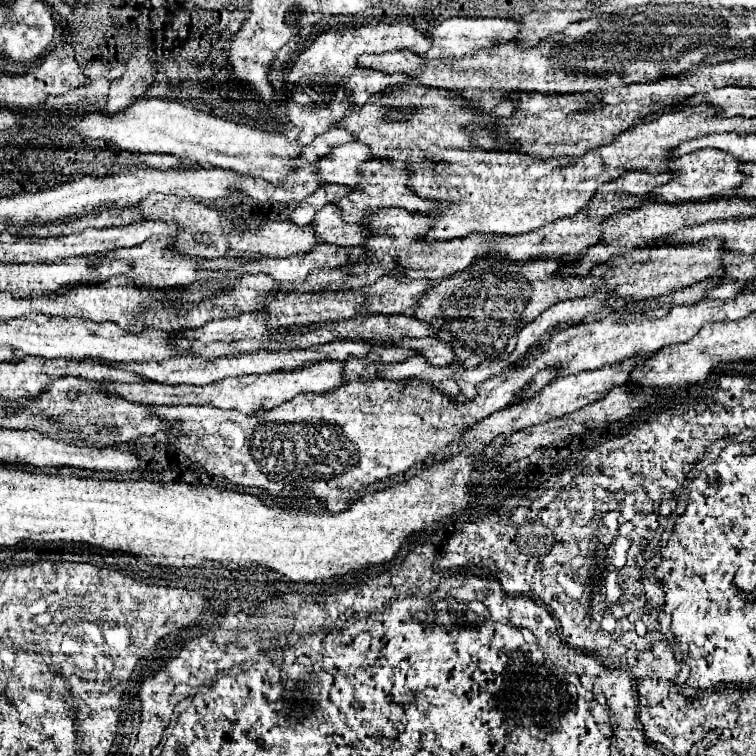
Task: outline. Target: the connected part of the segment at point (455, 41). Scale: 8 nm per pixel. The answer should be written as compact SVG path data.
M448 18L424 32L426 38L430 38L432 48L426 52L426 58L460 58L462 54L474 50L474 48L486 48L494 46L498 42L506 42L516 34L520 28L514 20L498 20L498 18Z

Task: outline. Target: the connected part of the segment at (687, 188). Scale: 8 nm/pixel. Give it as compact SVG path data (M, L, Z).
M702 148L692 154L680 156L672 160L672 180L660 186L660 192L652 196L654 202L688 202L688 200L712 200L712 198L726 198L732 188L738 188L744 182L744 174L740 172L742 162L728 152L716 148Z

